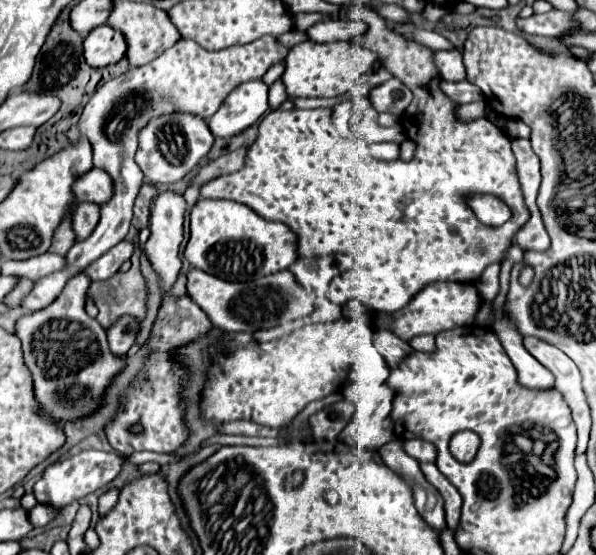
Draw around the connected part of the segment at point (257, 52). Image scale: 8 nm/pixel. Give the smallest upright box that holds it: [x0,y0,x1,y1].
[21,36,289,312]

